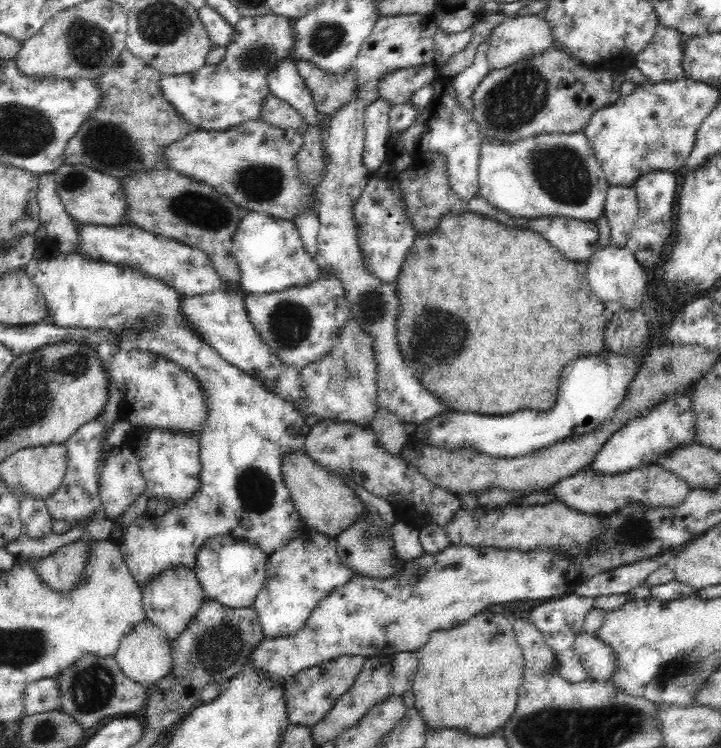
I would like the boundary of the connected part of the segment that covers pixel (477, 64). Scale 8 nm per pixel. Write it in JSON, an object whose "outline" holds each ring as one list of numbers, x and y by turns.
{"outline":[[485,40,477,49,474,63,468,66,463,72,460,72,456,77,450,78,456,103,462,109,470,111,470,113,474,109,472,94,476,90,476,86,482,82,491,70,486,54,488,54,488,40]]}

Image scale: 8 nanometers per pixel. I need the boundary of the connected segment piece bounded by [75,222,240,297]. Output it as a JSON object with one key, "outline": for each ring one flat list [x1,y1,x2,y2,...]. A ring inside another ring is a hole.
{"outline":[[122,223,116,226,112,225,95,225,95,224,79,224,77,225,77,231,79,234,79,243,77,248,82,255,89,258,96,258,98,261,106,261,112,264,122,265,124,267,130,267,136,269,152,279,158,279,160,282,174,287,178,293,182,296,196,296,203,295,215,290,224,291,240,291,240,285,238,284,224,284,220,277,216,274,212,261,208,258,205,252,202,252,200,248,194,248,187,244,175,241,174,239,166,239,160,235,148,232,142,227,138,227,134,224]]}

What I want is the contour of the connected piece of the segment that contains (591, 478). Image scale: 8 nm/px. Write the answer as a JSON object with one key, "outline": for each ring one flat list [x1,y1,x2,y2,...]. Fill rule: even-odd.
{"outline":[[650,464,610,476,600,473,596,475,592,469,586,467,542,491,553,494,556,501,564,503,568,508,586,515,604,516,625,507,630,501,640,501,652,508,677,507,690,492,690,487,676,473,664,470,660,465]]}

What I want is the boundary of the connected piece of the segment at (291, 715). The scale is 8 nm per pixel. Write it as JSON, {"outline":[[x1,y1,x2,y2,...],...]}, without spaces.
{"outline":[[340,655,329,662,304,669,290,682,284,684,284,699,286,699,286,709,288,709,288,721,290,724,312,727,324,720,332,704,340,698,348,688,354,684,354,680,367,657,362,655]]}

